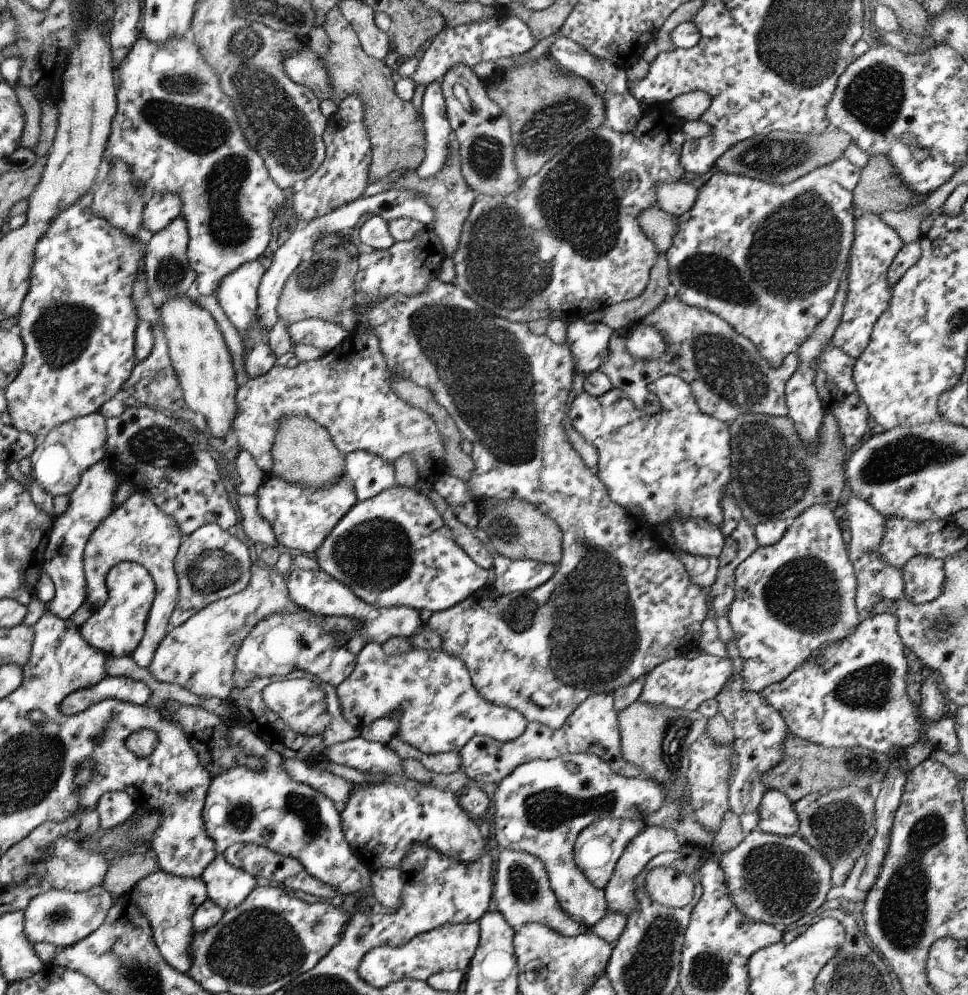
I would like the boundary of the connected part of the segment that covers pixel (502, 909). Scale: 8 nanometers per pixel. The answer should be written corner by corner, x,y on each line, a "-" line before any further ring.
501,849
496,864
496,881
494,908
504,916
504,920
512,929
519,930
527,923
546,924
548,928
562,934
562,936
574,937
589,931
582,922
574,920
560,908
559,900
556,900
554,889
548,880
547,868
538,856
532,856
528,852

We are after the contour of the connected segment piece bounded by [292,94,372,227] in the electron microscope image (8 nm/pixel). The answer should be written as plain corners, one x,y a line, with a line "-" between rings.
350,94
338,104
338,109
328,122
323,135
323,141
326,142
326,159
322,167
306,180
306,186
301,192
292,194
296,227
315,220
318,216
324,216
348,202
354,202
364,194
368,184
368,166
371,166
372,153
368,124
364,116
366,116
364,102
358,94

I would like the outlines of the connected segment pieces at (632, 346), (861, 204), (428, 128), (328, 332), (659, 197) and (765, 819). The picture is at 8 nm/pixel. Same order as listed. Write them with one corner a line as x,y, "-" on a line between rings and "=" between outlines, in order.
637,322
626,330
630,332
624,340
626,355
638,360
658,360
666,352
666,340
654,326
=
872,156
860,172
860,180
853,191
852,206
856,215
874,212
881,215
886,210
900,211
922,204
927,199
910,192
894,174
894,166
888,156
=
432,82
423,96
422,121
426,135
426,154
422,164
415,170
416,176
426,180
440,172
450,154
450,139
453,136
446,104
443,98
441,82
=
310,318
288,325
292,343
311,345
328,353
350,338
342,326
318,318
=
664,182
656,188
656,205
667,214
679,217
692,209
697,190
690,182
=
767,790
758,810
758,830
776,836
792,836
798,833
799,819
795,804
778,790

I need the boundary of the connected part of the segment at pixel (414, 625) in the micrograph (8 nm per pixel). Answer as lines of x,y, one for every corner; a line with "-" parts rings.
381,607
378,618
350,636
345,647
358,657
369,645
374,645
374,642
382,645
388,638
403,634
409,638
422,628
422,624
420,612
416,608

